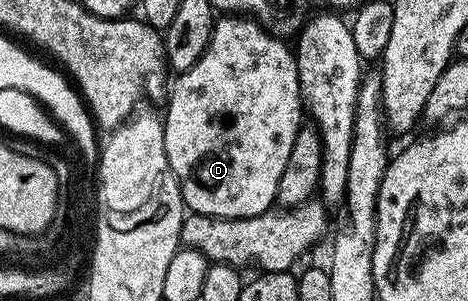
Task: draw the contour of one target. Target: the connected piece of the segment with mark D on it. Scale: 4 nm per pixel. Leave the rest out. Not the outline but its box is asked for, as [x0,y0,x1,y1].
[163,16,302,218]

